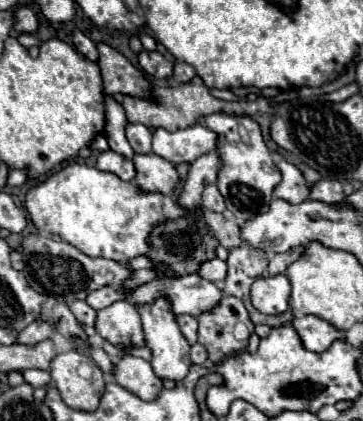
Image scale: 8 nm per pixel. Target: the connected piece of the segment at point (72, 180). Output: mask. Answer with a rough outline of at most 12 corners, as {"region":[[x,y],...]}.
{"region":[[73,163],[27,193],[37,229],[125,263],[163,193]]}

